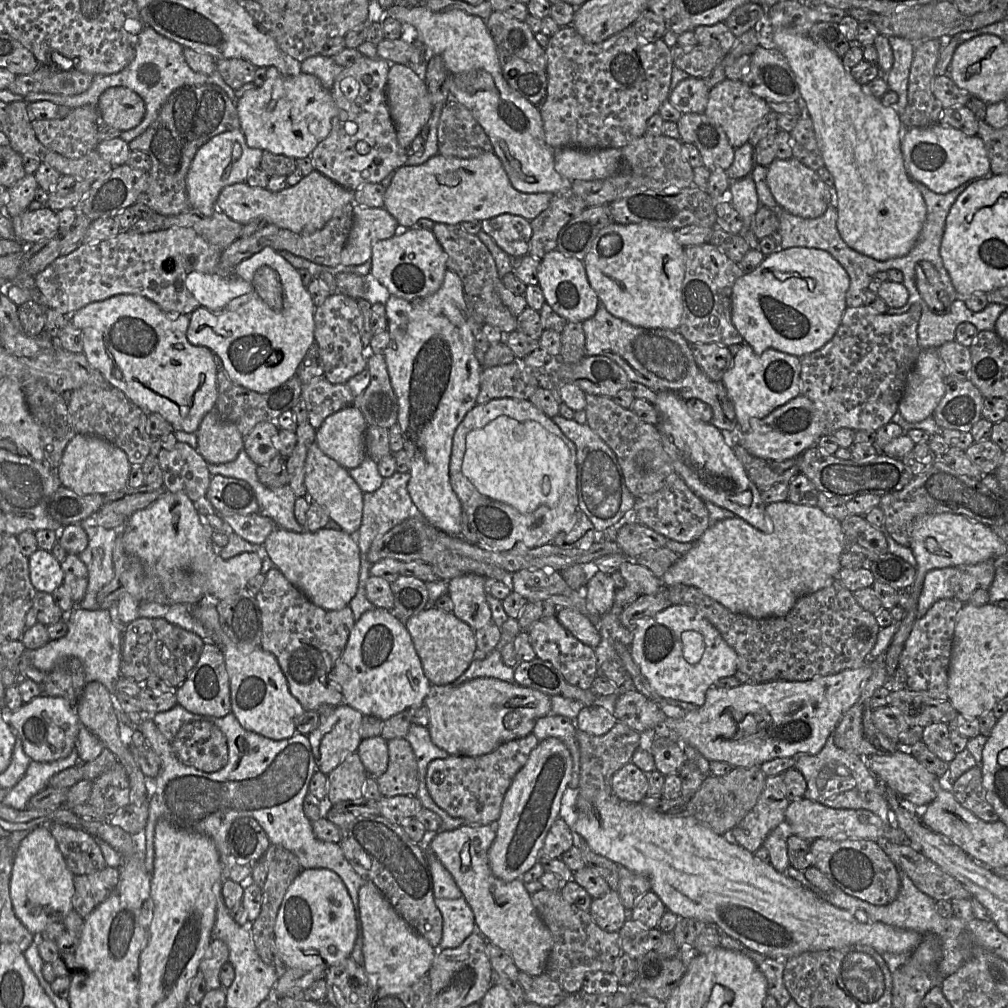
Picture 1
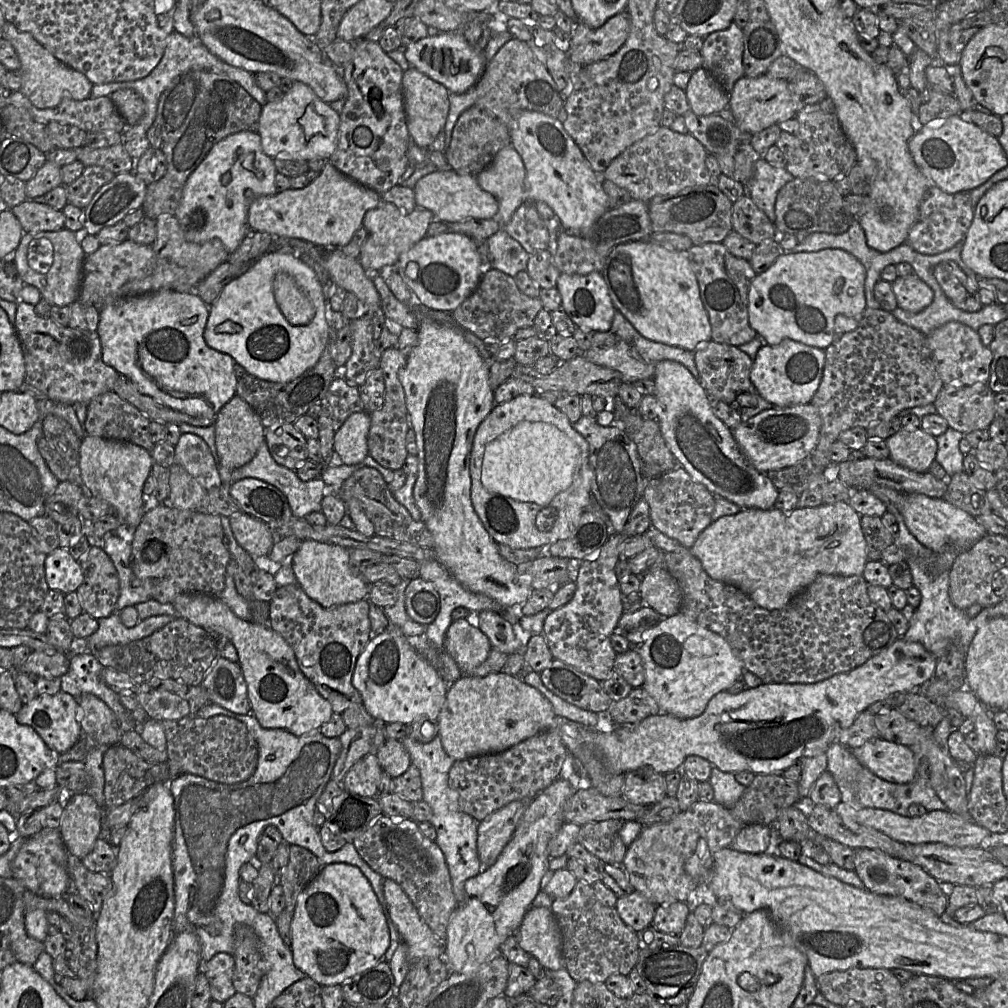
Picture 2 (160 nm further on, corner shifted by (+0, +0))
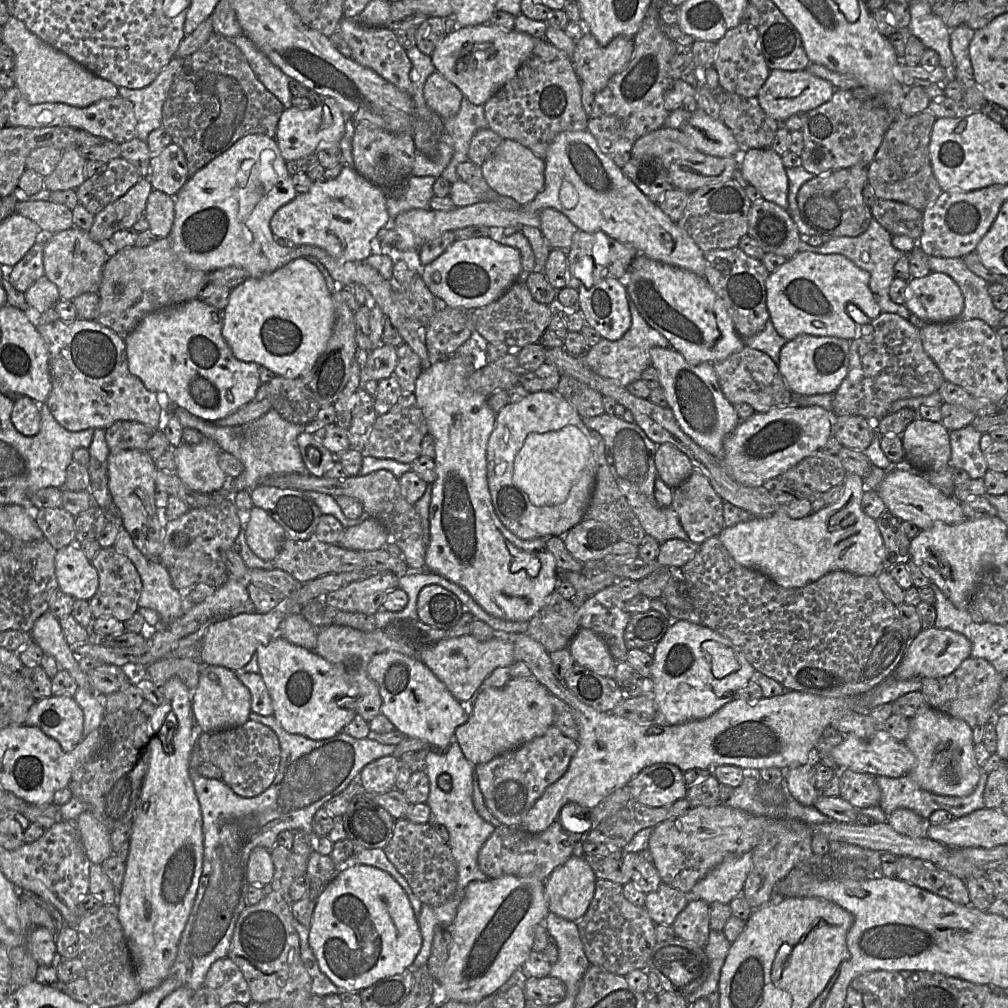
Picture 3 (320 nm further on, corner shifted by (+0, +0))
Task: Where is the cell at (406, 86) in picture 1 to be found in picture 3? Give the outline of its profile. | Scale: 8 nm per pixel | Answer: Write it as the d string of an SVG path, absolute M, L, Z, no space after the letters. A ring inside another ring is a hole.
M437 71L427 78L423 94L428 107L442 121L458 112L463 98L460 89Z

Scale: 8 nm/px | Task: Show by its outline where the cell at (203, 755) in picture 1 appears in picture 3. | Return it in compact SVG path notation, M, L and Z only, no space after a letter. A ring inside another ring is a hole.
M252 720L234 728L202 732L196 747L203 760L221 770L221 780L242 797L255 797L264 792L273 783L279 769L281 749L277 735L269 727Z

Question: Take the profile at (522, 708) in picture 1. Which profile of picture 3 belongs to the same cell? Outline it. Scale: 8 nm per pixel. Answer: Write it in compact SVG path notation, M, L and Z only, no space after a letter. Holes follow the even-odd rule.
M511 678L500 688L481 688L472 700L468 720L458 726L454 738L465 758L474 765L487 763L501 754L513 751L531 740L542 736L553 726L555 711L549 691L533 678Z

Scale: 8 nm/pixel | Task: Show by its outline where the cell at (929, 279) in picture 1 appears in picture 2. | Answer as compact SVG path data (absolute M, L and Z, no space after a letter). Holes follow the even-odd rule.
M951 261L940 262L934 268L934 276L946 297L956 308L967 312L974 312L982 309L983 305L978 295L978 290L980 288L979 278L965 264L959 264L959 266L957 266Z

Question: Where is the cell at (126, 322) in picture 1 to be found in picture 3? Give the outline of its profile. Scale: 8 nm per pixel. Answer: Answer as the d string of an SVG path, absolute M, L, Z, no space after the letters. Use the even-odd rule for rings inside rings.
M199 298L165 307L144 316L137 326L124 336L128 367L145 387L154 393L165 393L175 407L181 407L206 421L228 416L250 402L261 385L260 365L237 359L222 335L223 311Z

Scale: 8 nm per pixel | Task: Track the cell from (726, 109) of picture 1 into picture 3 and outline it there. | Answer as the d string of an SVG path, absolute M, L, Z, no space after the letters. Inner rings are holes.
M771 70L765 83L759 89L756 98L761 108L772 118L783 122L797 112L808 112L829 101L836 88L834 85L805 70Z

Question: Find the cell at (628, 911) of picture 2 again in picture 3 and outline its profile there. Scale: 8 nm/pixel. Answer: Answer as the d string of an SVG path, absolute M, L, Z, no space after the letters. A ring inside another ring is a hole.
M662 883L656 891L646 894L644 908L656 925L672 926L690 900L690 895Z

